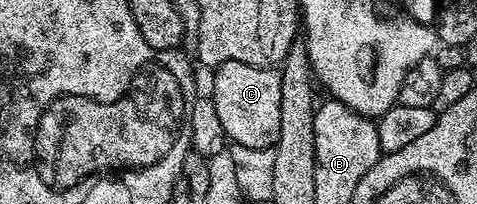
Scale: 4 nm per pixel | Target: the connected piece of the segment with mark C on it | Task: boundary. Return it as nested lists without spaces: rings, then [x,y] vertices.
[[[225,62],[214,71],[214,114],[217,125],[233,145],[269,150],[278,144],[280,136],[280,80],[281,73],[268,66],[253,66],[239,62]]]

